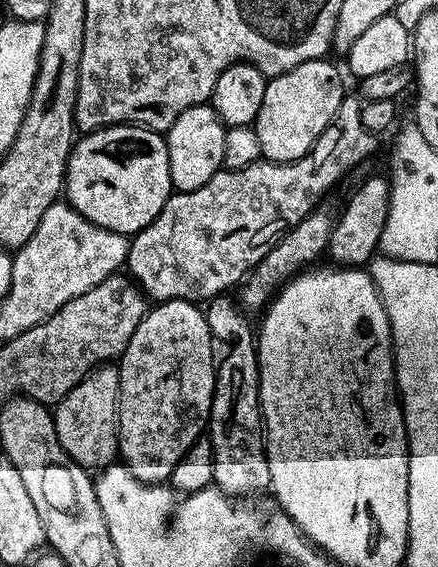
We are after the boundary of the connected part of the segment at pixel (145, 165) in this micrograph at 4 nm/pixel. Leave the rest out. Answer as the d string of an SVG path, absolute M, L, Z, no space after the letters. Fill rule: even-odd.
M144 125L94 129L75 140L66 160L65 200L84 219L108 231L133 235L148 227L160 215L173 189L165 136Z

